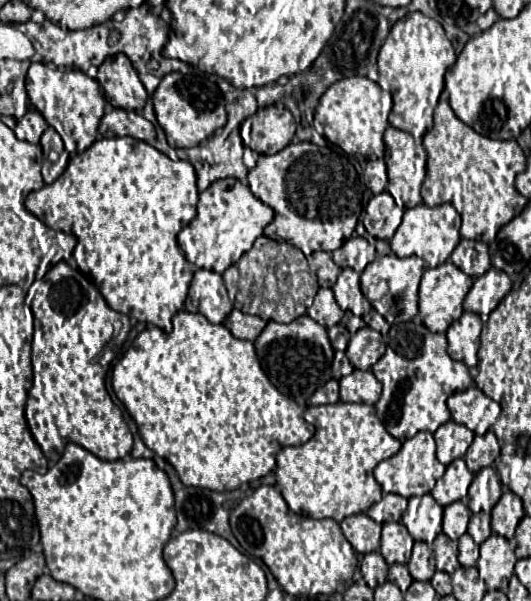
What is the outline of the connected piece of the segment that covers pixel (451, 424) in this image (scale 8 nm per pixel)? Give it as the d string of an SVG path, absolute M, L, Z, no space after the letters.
M447 421L443 423L437 431L435 431L436 441L436 457L443 463L449 465L451 461L463 457L473 441L473 433L465 427L459 425L455 421Z

